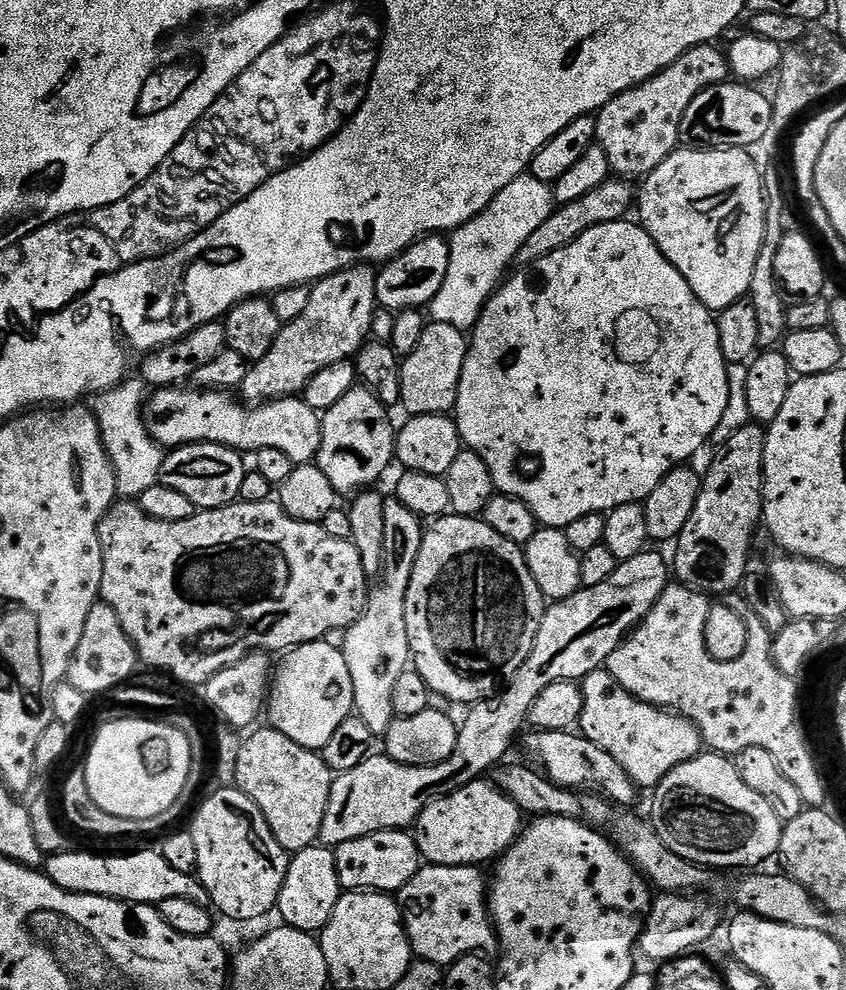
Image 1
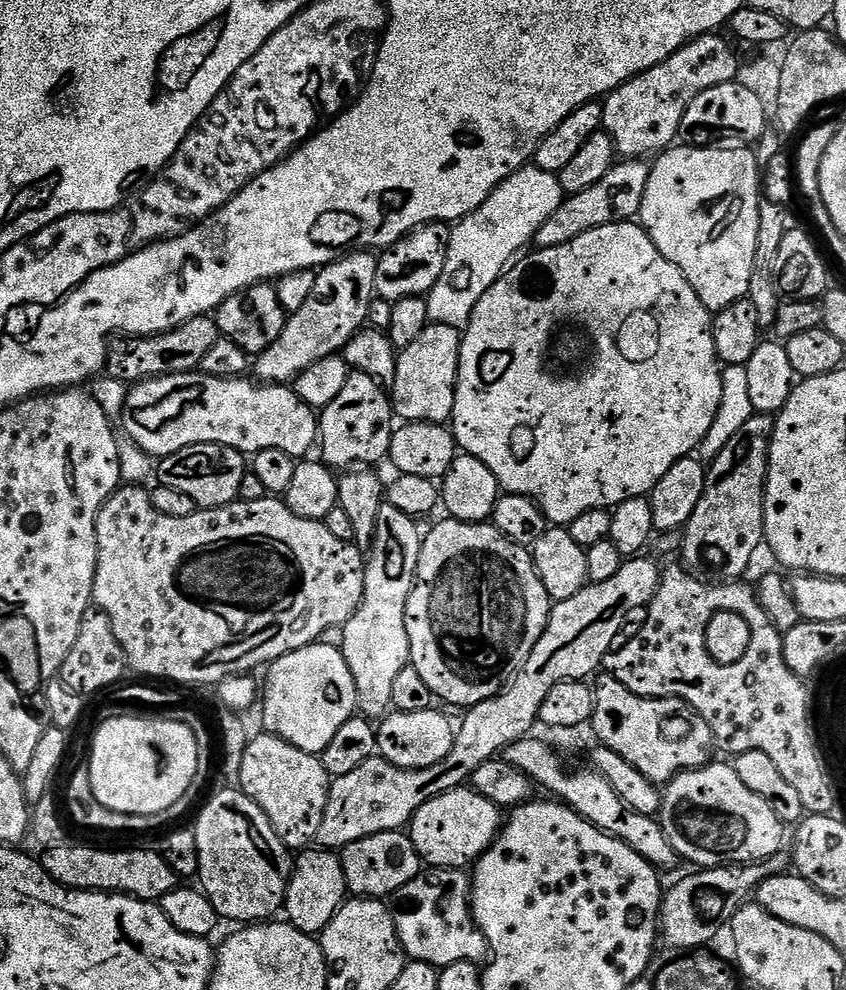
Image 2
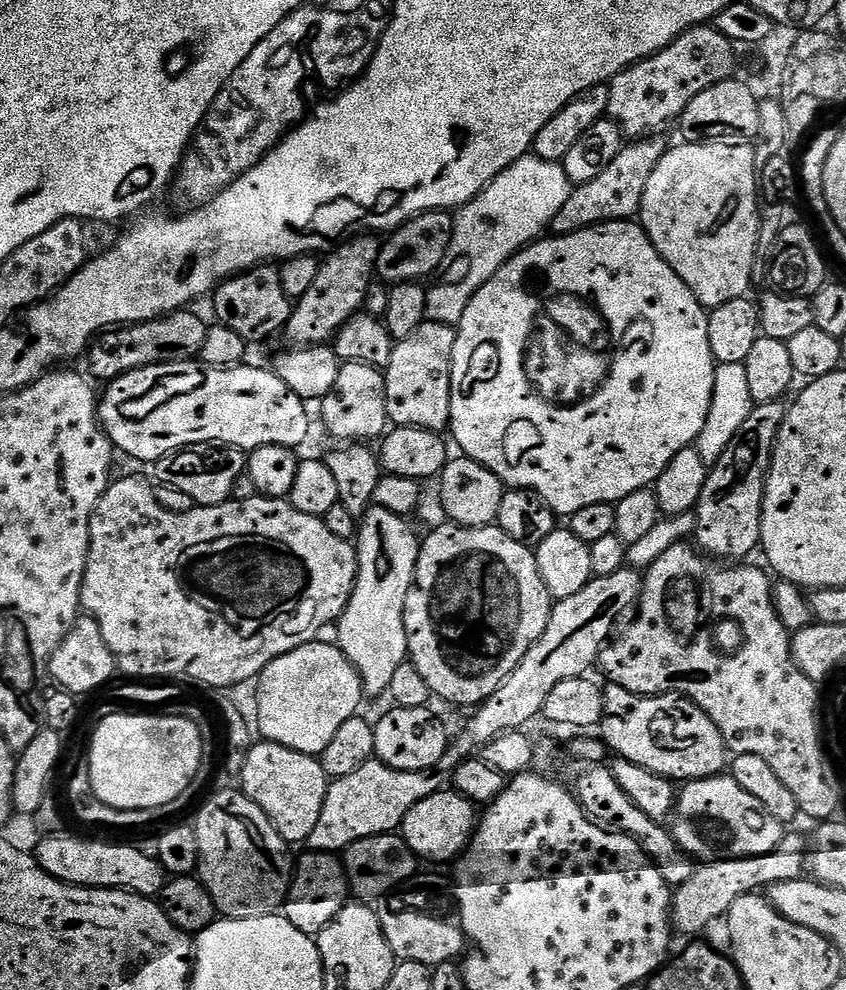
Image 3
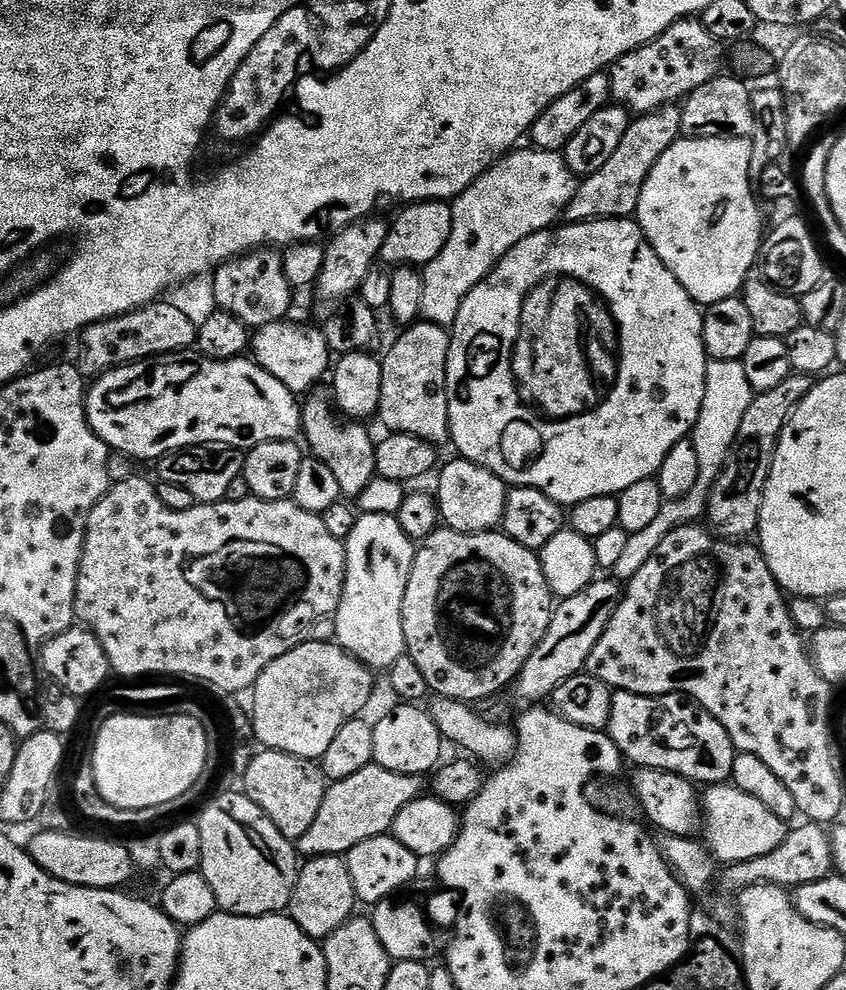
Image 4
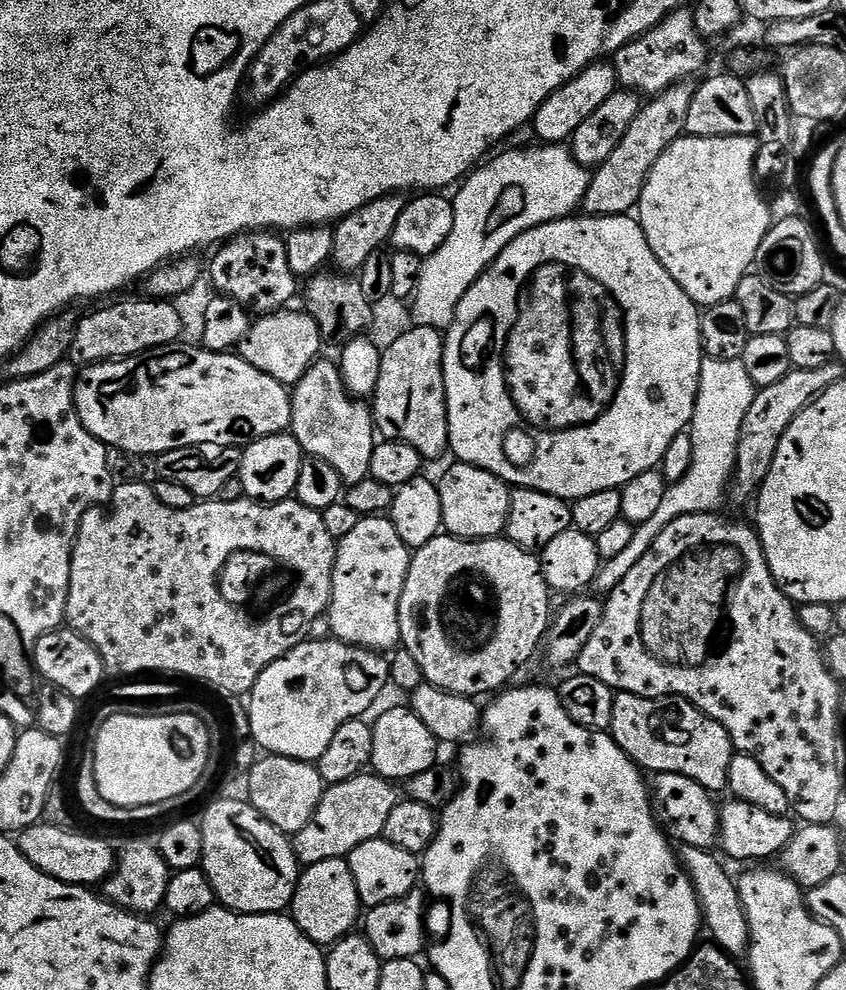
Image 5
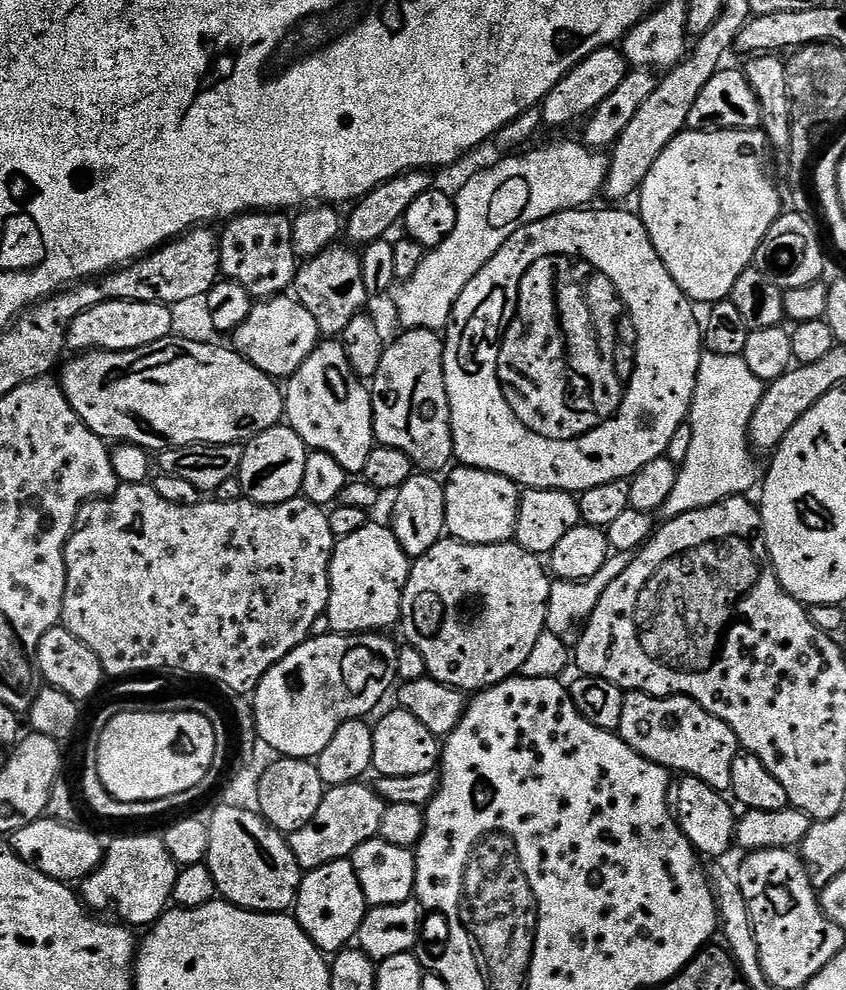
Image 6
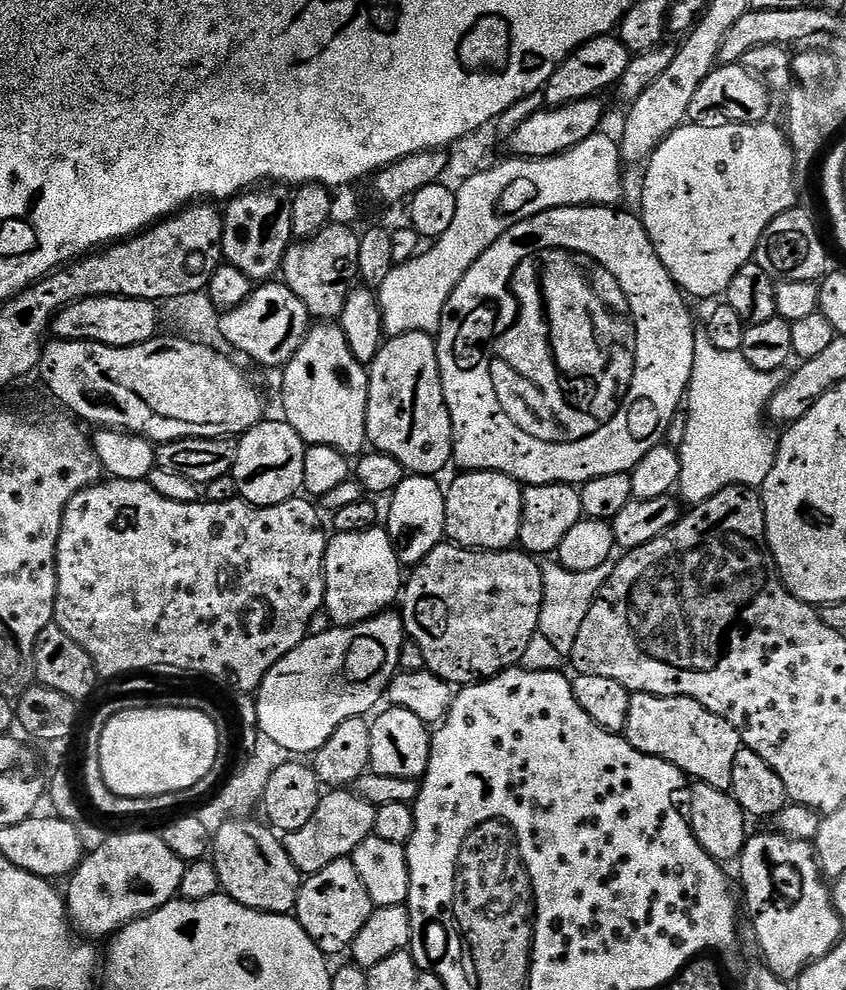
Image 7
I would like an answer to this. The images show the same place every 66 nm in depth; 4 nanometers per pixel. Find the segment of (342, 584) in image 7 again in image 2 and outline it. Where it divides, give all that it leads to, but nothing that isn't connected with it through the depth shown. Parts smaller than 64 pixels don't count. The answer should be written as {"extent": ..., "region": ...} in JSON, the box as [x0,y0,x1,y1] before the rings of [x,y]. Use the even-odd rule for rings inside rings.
{"extent":[342,503,422,718],"region":[[[384,503],[378,510],[378,526],[374,530],[372,546],[364,566],[364,593],[358,610],[342,625],[344,629],[344,661],[350,666],[350,674],[356,687],[356,707],[365,717],[383,718],[392,708],[392,687],[396,676],[410,662],[410,642],[406,634],[406,602],[416,581],[416,567],[420,557],[422,528],[413,517],[402,514],[393,504]]]}

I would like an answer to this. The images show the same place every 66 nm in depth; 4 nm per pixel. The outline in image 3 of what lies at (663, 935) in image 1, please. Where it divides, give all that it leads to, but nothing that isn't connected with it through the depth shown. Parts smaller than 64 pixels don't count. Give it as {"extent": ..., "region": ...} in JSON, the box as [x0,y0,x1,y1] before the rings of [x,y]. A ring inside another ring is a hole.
{"extent":[672,831,809,932],"region":[[[792,831],[780,839],[778,846],[774,846],[770,854],[701,863],[696,873],[675,889],[672,897],[672,923],[675,931],[700,932],[703,928],[708,928],[719,916],[720,919],[727,917],[730,906],[734,906],[738,898],[767,890],[778,882],[801,879],[809,864],[809,841],[803,840],[798,833]]]}

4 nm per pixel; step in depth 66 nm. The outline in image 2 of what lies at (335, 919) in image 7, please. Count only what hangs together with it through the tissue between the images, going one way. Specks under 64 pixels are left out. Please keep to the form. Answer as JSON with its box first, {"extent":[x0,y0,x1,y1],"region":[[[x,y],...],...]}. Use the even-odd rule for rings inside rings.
{"extent":[283,846,348,934],"region":[[[319,846],[301,851],[295,857],[292,876],[288,879],[288,893],[284,895],[283,911],[288,912],[287,923],[309,934],[323,933],[336,911],[345,904],[348,895],[344,867],[335,851]]]}

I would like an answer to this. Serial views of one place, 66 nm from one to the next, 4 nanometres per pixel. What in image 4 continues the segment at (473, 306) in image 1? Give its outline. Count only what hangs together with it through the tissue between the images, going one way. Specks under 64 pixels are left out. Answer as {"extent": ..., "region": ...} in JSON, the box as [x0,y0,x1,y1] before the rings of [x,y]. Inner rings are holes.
{"extent":[420,146,578,326],"region":[[[535,146],[527,147],[513,150],[496,161],[452,204],[450,238],[442,254],[438,254],[438,258],[434,258],[434,262],[430,262],[422,272],[424,289],[420,315],[427,323],[451,326],[458,318],[458,310],[466,294],[470,294],[470,290],[474,290],[474,286],[488,276],[505,254],[515,244],[522,242],[522,238],[551,229],[563,217],[564,209],[574,198],[578,178],[569,170],[563,155],[559,152],[542,152]]]}

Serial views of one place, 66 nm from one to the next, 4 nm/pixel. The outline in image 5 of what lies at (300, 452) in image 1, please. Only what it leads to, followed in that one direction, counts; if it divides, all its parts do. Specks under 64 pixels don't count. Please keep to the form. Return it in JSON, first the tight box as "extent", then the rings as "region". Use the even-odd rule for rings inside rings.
{"extent":[75,342,292,458],"region":[[[177,342],[167,344],[165,348],[153,348],[151,352],[141,352],[139,356],[127,356],[124,360],[104,360],[101,364],[94,364],[85,367],[82,372],[82,379],[75,385],[76,409],[90,434],[98,438],[109,449],[120,452],[129,452],[132,456],[149,456],[155,458],[161,456],[163,452],[178,450],[179,448],[193,448],[199,444],[217,444],[218,446],[247,446],[253,444],[255,440],[261,440],[267,436],[278,436],[287,433],[292,426],[292,397],[289,389],[285,385],[279,384],[270,374],[262,374],[250,362],[246,362],[244,357],[232,352],[212,352],[206,347]]]}

